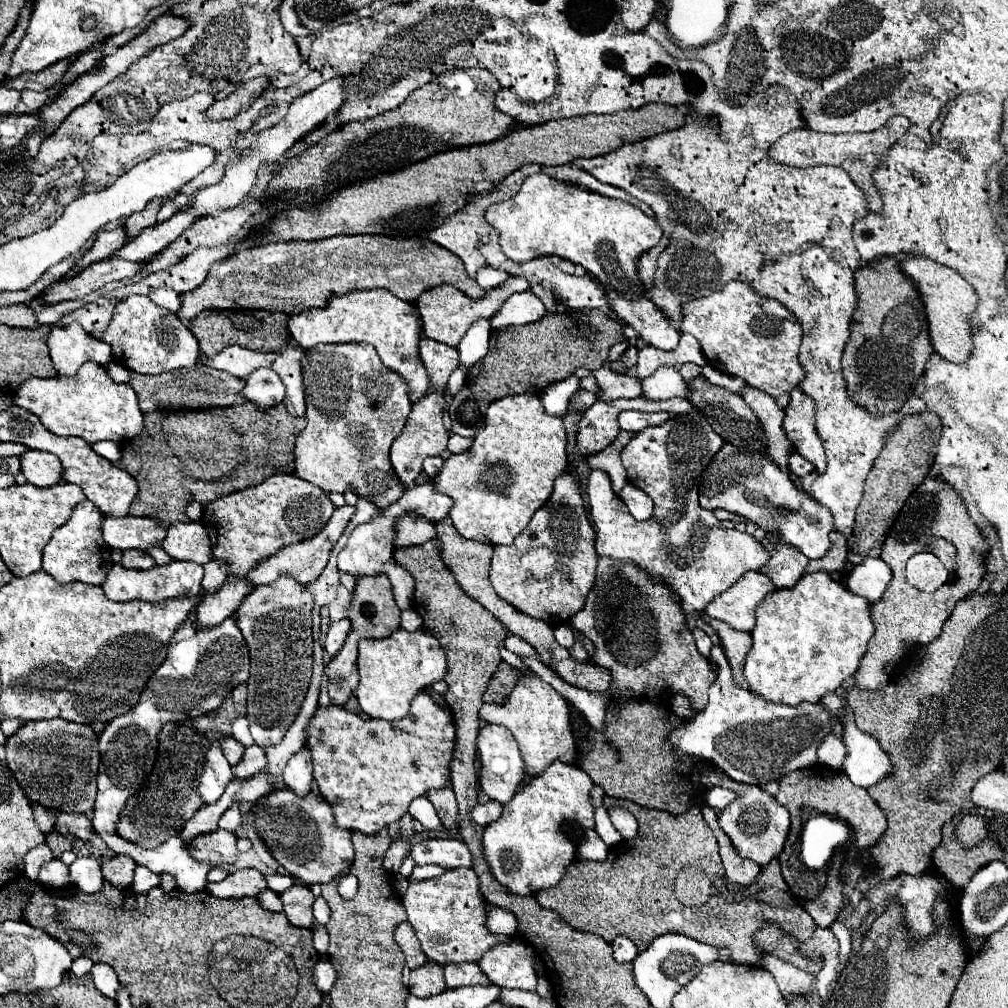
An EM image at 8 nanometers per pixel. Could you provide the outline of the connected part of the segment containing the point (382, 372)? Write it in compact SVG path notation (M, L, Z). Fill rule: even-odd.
M317 344L305 350L301 364L307 392L307 428L295 444L295 474L325 492L343 494L351 486L361 498L371 500L381 510L387 508L405 490L391 472L389 446L403 430L411 412L407 382L379 360L371 344Z

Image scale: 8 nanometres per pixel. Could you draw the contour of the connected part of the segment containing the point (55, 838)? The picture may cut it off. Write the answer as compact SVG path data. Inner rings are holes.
M49 832L47 834L47 846L53 850L53 856L61 856L61 852L65 850L71 850L73 848L73 842L75 838L73 836L61 836L61 834L55 834L55 832Z

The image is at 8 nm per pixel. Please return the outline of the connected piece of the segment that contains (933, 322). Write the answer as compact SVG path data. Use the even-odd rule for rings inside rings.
M909 254L901 262L901 270L919 286L927 320L929 320L929 332L931 332L931 344L937 354L941 354L945 360L953 364L965 364L971 356L973 342L971 342L971 316L977 310L979 298L975 288L965 282L955 270L935 264L923 256Z

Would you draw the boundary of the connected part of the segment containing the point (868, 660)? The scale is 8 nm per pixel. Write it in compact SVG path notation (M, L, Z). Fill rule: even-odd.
M927 476L915 488L915 492L907 498L903 510L899 512L899 516L897 516L897 520L883 544L881 560L889 564L893 578L891 578L883 598L877 604L873 604L871 618L875 624L875 634L871 636L869 648L859 664L857 674L855 674L857 688L877 690L879 686L887 684L889 676L885 674L883 668L887 662L899 662L903 658L905 644L915 648L919 644L931 642L933 638L937 638L941 634L941 626L949 618L949 614L953 612L955 604L959 600L963 600L965 596L969 596L971 592L975 592L979 588L979 584L983 582L983 576L987 572L985 570L987 554L989 554L989 542L985 542L981 530L971 520L959 492L953 486L949 486L945 480ZM935 536L949 538L955 544L959 568L957 568L955 576L949 578L947 584L943 584L939 590L927 594L927 592L921 592L909 584L909 580L905 578L905 562L913 554L925 552L927 540L935 538Z

